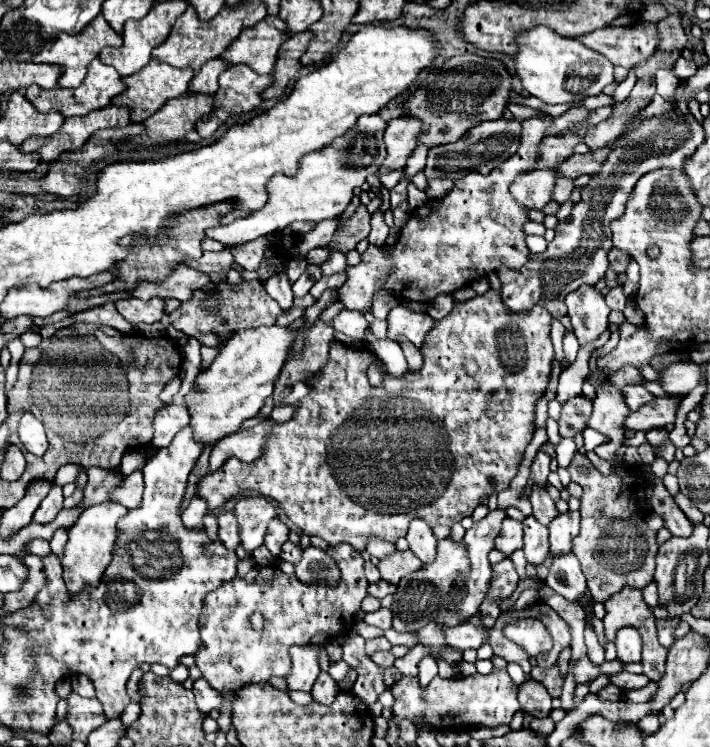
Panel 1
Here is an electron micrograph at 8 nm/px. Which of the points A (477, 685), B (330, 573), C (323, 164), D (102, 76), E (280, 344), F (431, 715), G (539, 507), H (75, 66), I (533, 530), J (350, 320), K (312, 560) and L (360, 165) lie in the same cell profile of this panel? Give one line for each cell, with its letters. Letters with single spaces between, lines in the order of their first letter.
A F
B K
C L
D
E
G
H
I
J

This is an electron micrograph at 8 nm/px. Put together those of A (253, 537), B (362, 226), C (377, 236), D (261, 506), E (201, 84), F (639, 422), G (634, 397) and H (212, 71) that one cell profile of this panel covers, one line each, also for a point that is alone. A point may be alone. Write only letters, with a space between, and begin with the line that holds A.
A D
B
C
E H
F
G

